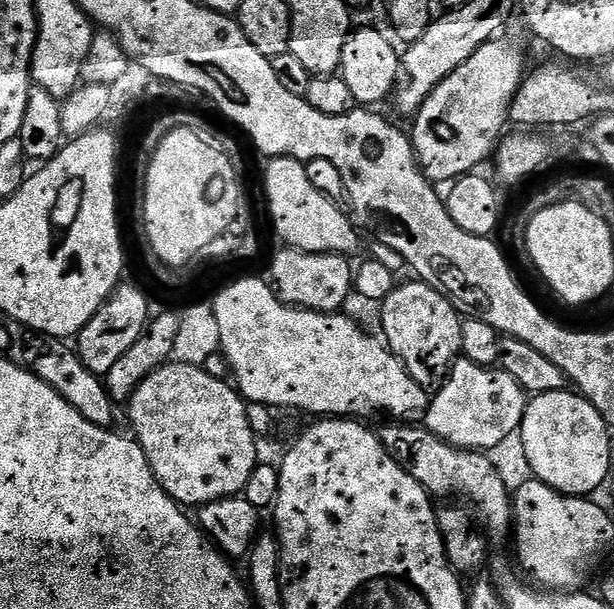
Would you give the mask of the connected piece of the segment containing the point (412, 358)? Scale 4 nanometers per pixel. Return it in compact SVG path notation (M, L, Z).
M410 280L404 284L396 285L393 292L381 304L383 310L383 334L385 345L409 372L409 376L421 388L438 388L447 380L453 363L461 354L461 328L463 327L461 315L455 305L441 292L437 292L426 282Z

